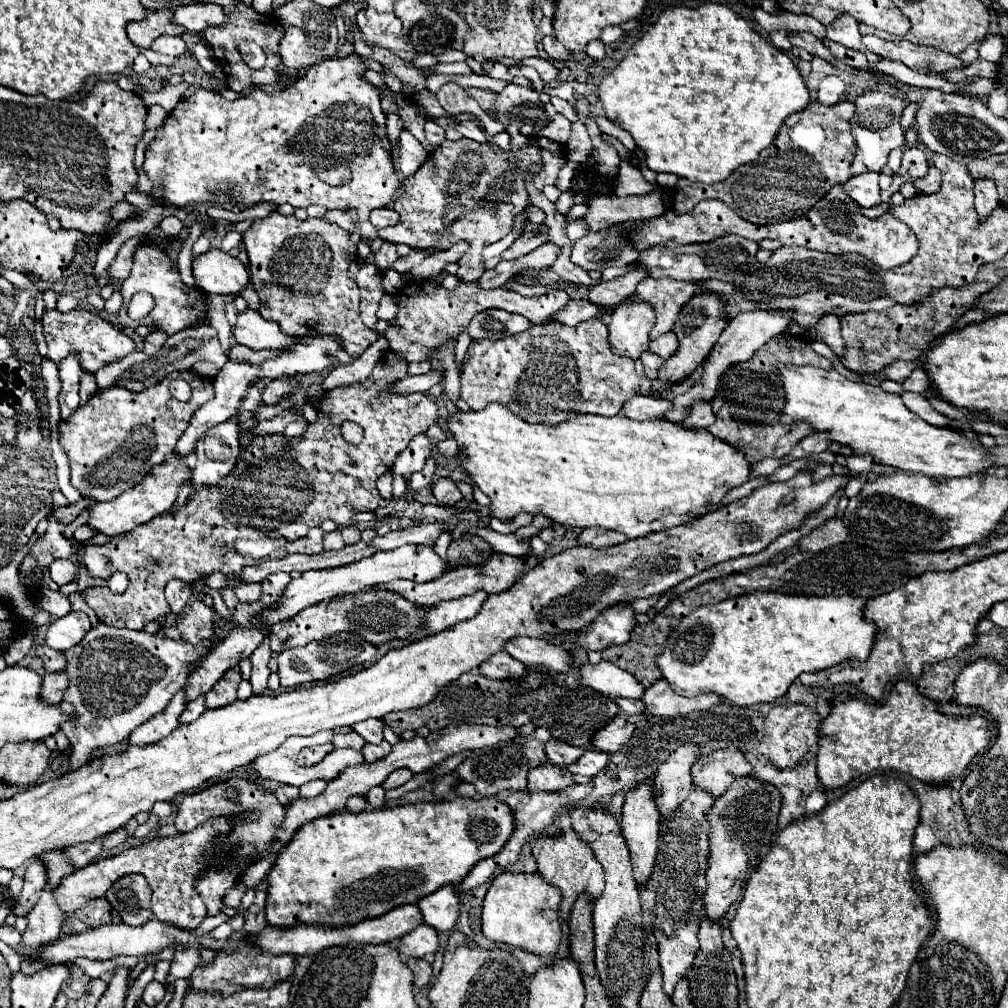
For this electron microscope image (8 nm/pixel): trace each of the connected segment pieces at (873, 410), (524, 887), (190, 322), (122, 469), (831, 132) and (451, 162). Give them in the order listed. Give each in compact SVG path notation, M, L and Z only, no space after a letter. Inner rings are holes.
M779 365L779 369L787 399L781 411L783 423L807 421L815 431L829 431L831 441L851 445L857 455L869 453L879 463L911 473L923 473L933 479L967 477L983 473L993 465L993 459L983 445L967 441L955 429L929 425L909 411L897 393L887 393L881 387L867 383L853 383L835 369L823 371L809 365Z
M501 873L493 879L483 901L483 935L493 943L505 943L545 961L553 961L561 943L559 903L559 889L543 881L537 873Z
M145 237L145 241L135 249L131 275L121 283L123 305L121 305L121 311L119 311L119 323L123 327L131 329L131 327L137 327L137 325L155 325L159 331L165 331L167 335L175 335L181 329L203 323L203 319L207 315L207 293L203 289L189 287L181 281L181 275L177 271L177 255L179 255L181 247L183 247L181 241L173 239L173 243L167 245L167 249L163 249L153 239ZM137 291L151 293L153 299L155 299L155 307L141 321L131 321L129 315L127 315L127 305Z
M191 371L169 373L157 385L139 393L125 387L113 387L95 393L85 407L77 407L65 421L59 421L59 445L63 447L69 467L71 485L93 501L109 501L135 487L151 467L175 451L179 437L185 433L193 413L213 397L213 381ZM185 379L191 385L191 401L181 403L171 397L169 381Z
M847 99L835 105L823 105L819 101L809 103L803 111L787 117L771 147L761 151L753 163L731 173L727 181L705 185L679 177L675 189L669 189L669 209L673 213L689 213L703 199L719 199L741 219L755 225L783 223L801 217L833 185L845 183L851 177L853 137L849 133L849 119L853 111L855 105Z
M473 139L443 141L443 145L431 151L427 161L417 169L417 173L405 179L405 189L395 199L395 205L393 205L393 209L401 215L401 221L395 227L381 229L379 237L391 243L405 243L413 249L429 249L435 245L441 249L449 249L453 243L465 239L471 243L471 247L459 259L457 277L461 281L471 283L479 279L481 273L485 271L485 265L481 261L481 251L487 245L503 239L511 231L513 217L525 211L525 207L529 205L529 197L525 193L525 177L531 175L529 169L537 163L541 163L541 147L535 147L535 145L527 145L517 151L507 151L497 147L495 143L477 143Z

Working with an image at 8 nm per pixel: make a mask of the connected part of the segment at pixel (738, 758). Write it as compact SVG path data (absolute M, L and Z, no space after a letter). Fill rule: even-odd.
M717 749L715 753L697 759L697 763L691 767L695 787L705 789L713 797L725 793L735 779L751 773L753 767L747 763L743 753L731 749Z

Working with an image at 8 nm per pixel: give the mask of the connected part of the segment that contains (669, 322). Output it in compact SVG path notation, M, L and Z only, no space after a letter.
M651 277L651 279L639 283L639 289L635 291L635 295L631 295L631 299L647 301L655 307L657 321L649 333L651 339L655 339L673 329L673 323L677 319L681 305L687 303L687 299L699 291L703 291L703 289L699 289L693 283L683 283L683 281L675 281L675 279L667 279L667 277L661 277L661 279Z

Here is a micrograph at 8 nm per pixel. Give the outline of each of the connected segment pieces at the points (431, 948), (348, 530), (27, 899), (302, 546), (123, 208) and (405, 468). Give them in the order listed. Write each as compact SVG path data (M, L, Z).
M419 925L411 933L397 939L395 947L405 957L425 957L439 951L439 933L431 925Z
M345 525L341 531L343 531L343 541L345 541L345 545L351 545L351 543L361 541L361 531L359 531L355 525Z
M33 859L25 873L23 891L19 893L17 915L27 915L33 909L33 905L39 901L39 895L45 889L45 885L47 885L47 867L41 859Z
M313 527L303 539L297 539L297 541L293 541L293 543L297 543L297 547L291 547L291 551L297 549L297 553L307 553L307 555L321 553L323 531L321 531L321 527Z
M121 201L119 205L115 205L111 209L111 217L115 221L125 221L125 219L131 219L131 213L135 213L135 205L131 205L129 201Z
M425 433L417 435L407 445L407 449L403 453L399 453L399 457L395 459L395 465L393 465L391 471L397 473L397 475L405 475L405 477L413 475L415 471L419 471L425 465L425 461L431 455L433 447L435 447L433 439L429 439Z

